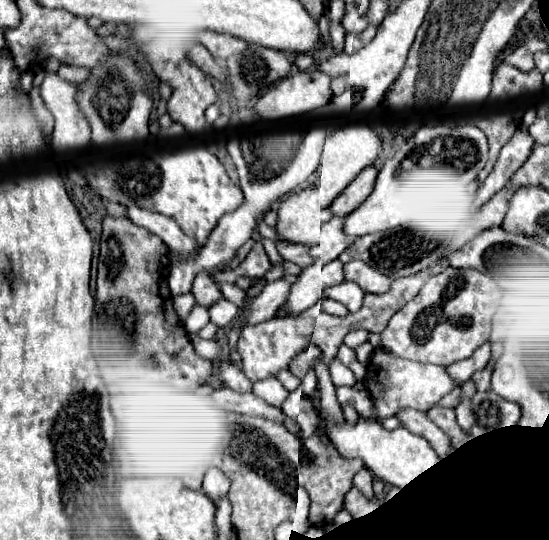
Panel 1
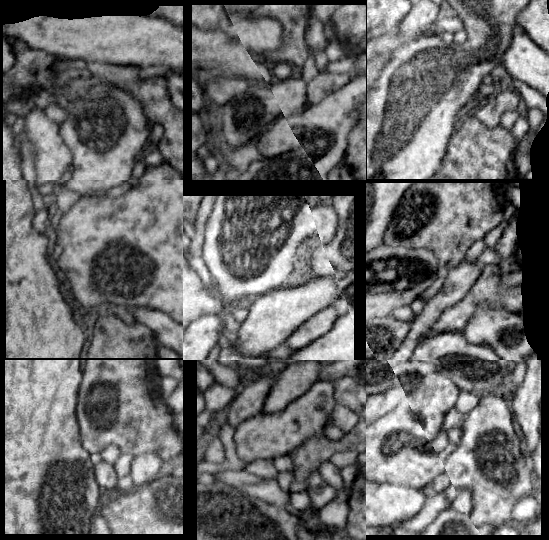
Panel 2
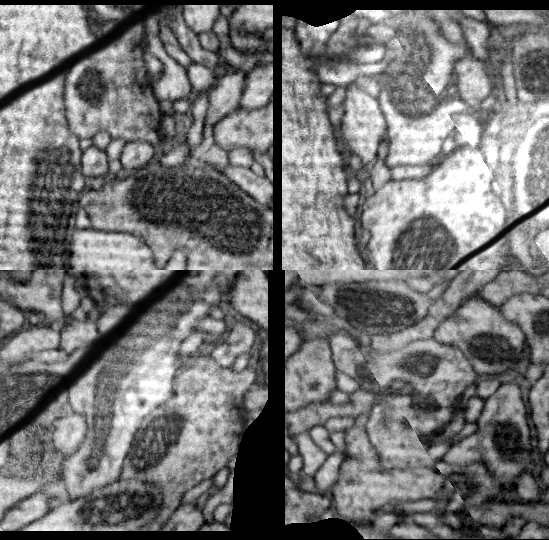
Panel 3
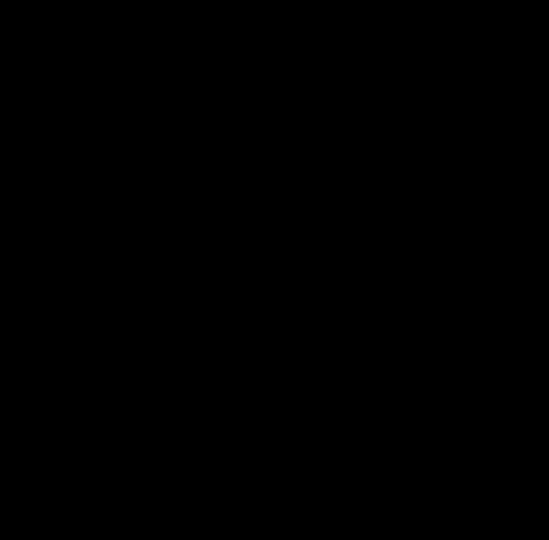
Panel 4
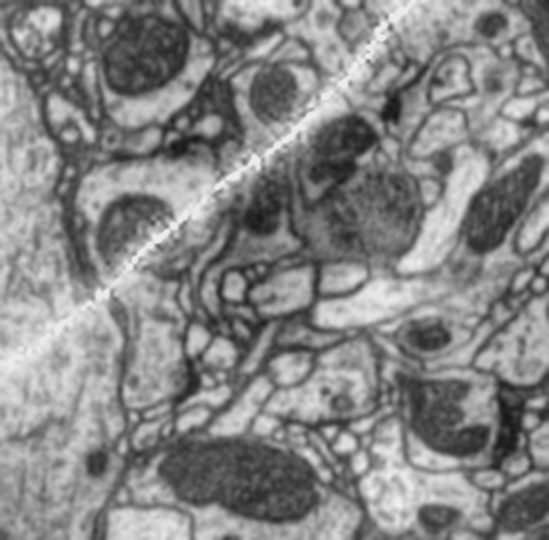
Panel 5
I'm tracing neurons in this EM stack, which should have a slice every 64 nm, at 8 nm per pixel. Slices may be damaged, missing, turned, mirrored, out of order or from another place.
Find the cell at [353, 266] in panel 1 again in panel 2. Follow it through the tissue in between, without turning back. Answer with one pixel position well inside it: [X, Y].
[349, 392]

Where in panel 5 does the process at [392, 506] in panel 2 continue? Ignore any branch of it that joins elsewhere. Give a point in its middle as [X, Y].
[400, 500]

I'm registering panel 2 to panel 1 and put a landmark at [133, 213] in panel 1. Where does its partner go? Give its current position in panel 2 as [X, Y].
[128, 306]

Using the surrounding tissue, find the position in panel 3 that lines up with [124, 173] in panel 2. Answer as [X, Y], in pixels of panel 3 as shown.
[439, 146]

